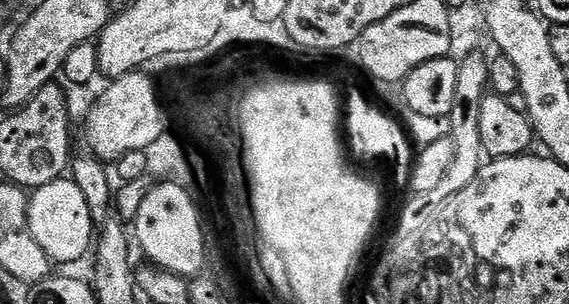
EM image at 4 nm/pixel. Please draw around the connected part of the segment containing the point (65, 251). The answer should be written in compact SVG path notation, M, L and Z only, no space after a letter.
M62 176L56 181L31 190L28 199L28 230L30 235L34 235L38 247L46 251L48 260L57 266L80 261L87 253L89 256L94 245L94 226L86 195L82 195L78 183Z

